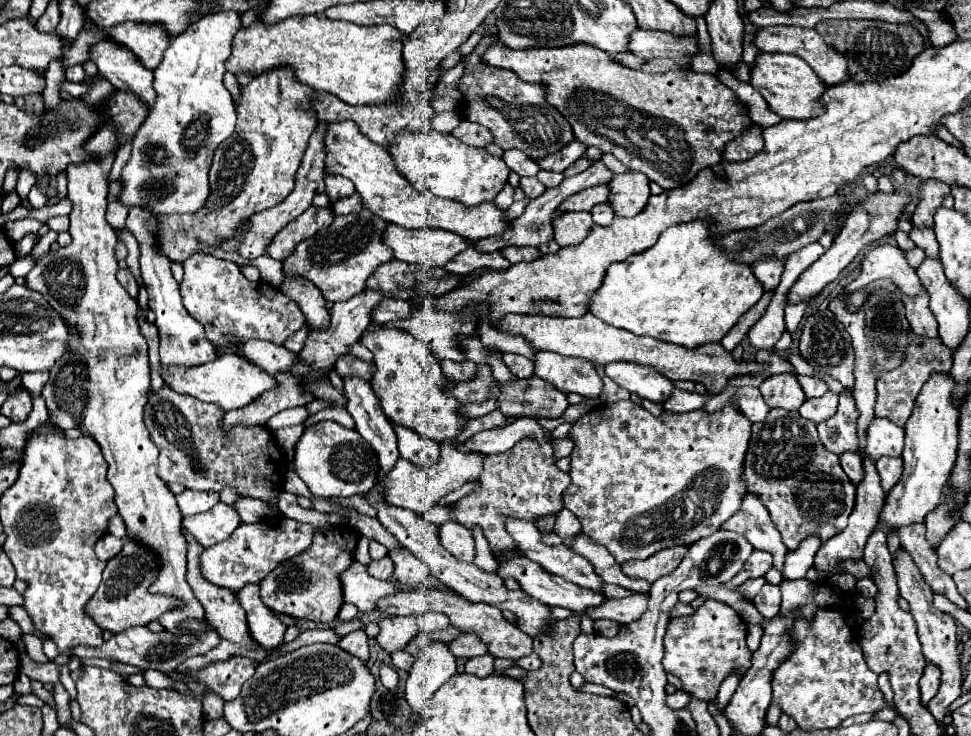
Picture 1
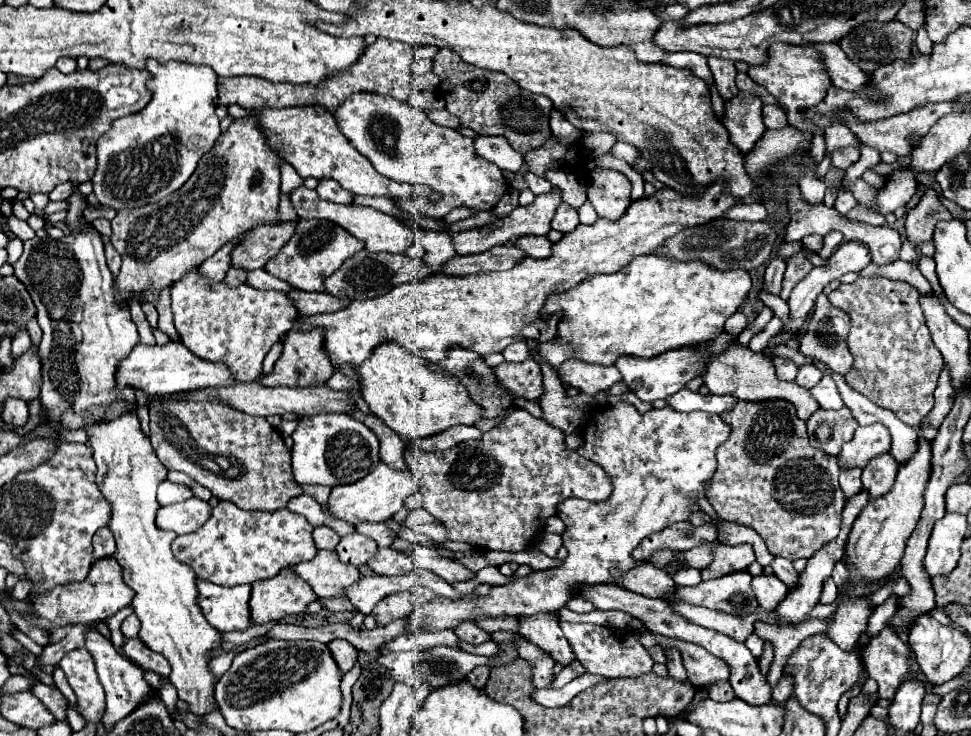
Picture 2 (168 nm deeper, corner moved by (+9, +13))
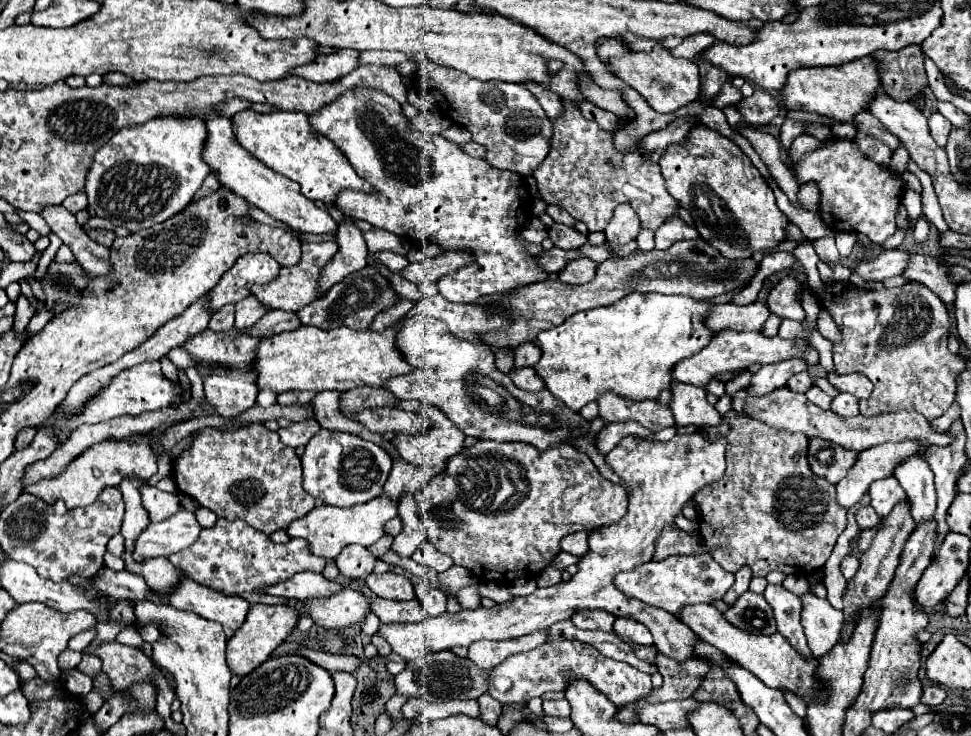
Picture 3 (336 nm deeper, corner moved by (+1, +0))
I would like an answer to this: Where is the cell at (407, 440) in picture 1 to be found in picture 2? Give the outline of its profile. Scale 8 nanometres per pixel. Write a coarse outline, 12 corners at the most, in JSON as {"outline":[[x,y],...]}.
{"outline":[[522,408],[404,458],[450,540],[524,550],[612,484]]}

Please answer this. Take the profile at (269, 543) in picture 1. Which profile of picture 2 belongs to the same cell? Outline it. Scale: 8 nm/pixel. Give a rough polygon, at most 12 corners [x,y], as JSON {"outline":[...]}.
{"outline":[[222,500],[172,552],[196,578],[254,584],[312,560],[288,508]]}

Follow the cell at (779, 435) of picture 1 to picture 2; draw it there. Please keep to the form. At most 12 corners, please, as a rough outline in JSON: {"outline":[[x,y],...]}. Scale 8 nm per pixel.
{"outline":[[786,400],[722,418],[708,502],[772,554],[840,532],[836,458]]}

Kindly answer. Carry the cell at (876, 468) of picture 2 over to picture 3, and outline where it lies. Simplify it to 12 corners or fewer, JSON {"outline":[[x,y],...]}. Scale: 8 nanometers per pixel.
{"outline":[[896,477],[874,481],[868,493],[874,511],[886,517],[906,499]]}

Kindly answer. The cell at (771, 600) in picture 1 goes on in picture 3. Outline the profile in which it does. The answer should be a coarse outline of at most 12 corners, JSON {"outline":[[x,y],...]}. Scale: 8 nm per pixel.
{"outline":[[768,585],[764,597],[774,609],[778,631],[798,653],[812,657],[800,597],[782,585]]}

